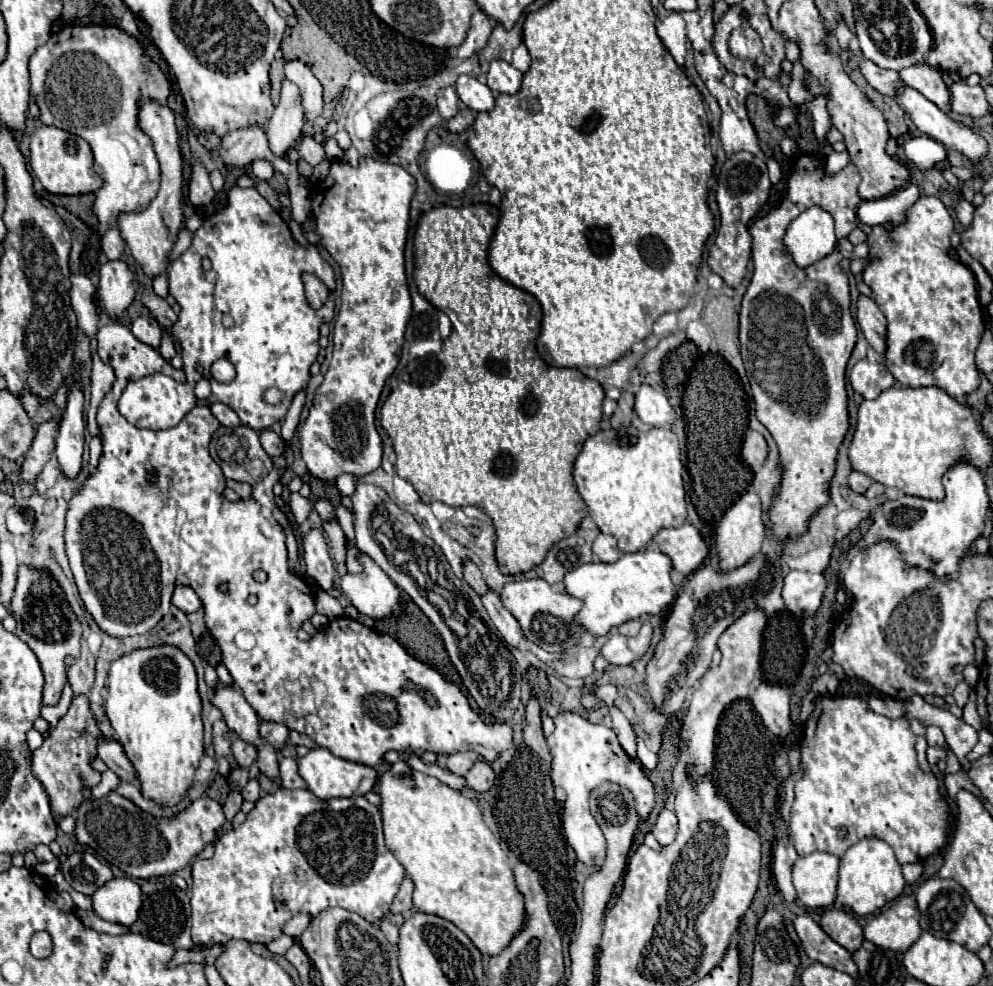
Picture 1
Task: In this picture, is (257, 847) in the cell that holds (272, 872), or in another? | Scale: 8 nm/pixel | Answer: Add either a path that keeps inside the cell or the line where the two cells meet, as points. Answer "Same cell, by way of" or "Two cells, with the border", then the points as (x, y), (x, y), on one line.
Same cell, by way of (267, 859)

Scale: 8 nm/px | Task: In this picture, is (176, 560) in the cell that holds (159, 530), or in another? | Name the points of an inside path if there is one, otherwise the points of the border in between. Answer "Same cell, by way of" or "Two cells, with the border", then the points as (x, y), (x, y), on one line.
Same cell, by way of (155, 543)

